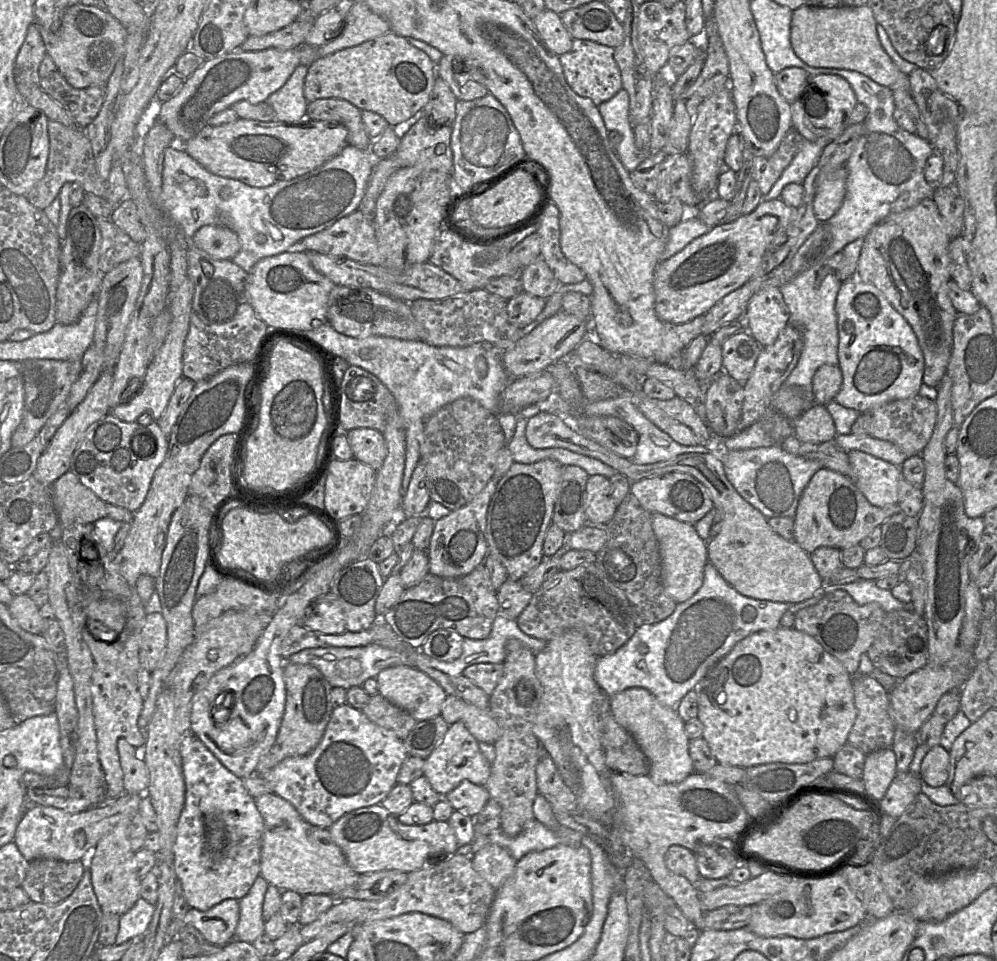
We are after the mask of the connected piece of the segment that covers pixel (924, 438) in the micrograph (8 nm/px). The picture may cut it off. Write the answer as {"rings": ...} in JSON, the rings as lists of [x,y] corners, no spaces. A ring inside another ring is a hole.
{"rings":[[[917,394],[910,398],[887,402],[864,413],[870,415],[868,435],[893,443],[909,458],[920,455],[927,445],[936,423],[937,408],[935,400]]]}

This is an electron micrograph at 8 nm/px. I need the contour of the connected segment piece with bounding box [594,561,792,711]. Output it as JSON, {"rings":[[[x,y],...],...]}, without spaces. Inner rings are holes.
{"rings":[[[710,561],[704,568],[700,589],[687,601],[677,604],[674,612],[659,623],[637,627],[634,635],[615,653],[598,657],[594,678],[600,688],[611,698],[628,688],[644,688],[656,699],[677,711],[682,698],[705,677],[709,670],[726,656],[744,638],[759,631],[770,631],[780,627],[780,620],[792,604],[757,600],[746,597],[735,590]],[[645,644],[648,652],[642,654],[638,647]]]}

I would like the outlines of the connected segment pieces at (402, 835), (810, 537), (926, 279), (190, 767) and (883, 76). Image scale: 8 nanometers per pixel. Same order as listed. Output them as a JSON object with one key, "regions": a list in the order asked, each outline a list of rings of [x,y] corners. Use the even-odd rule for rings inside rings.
{"regions":[[[[380,804],[347,813],[328,830],[348,864],[359,875],[383,870],[410,873],[432,861],[434,864],[446,859],[457,853],[460,847],[455,830],[448,821],[433,820],[424,825],[405,825]]],[[[820,468],[811,477],[800,497],[794,516],[793,541],[809,554],[824,546],[843,550],[859,544],[875,527],[881,526],[886,519],[898,512],[898,504],[876,507],[865,498],[849,477]]],[[[925,198],[873,226],[864,237],[857,265],[857,277],[878,288],[912,327],[924,357],[922,383],[931,387],[937,387],[946,373],[958,315],[948,294],[951,240],[935,201]]],[[[190,734],[184,738],[180,746],[182,758],[182,770],[185,781],[185,803],[180,814],[176,827],[176,839],[172,850],[172,863],[177,879],[181,882],[185,899],[191,908],[200,911],[207,911],[216,904],[225,899],[240,900],[244,897],[252,887],[254,881],[261,873],[261,848],[262,835],[264,832],[264,821],[259,813],[255,798],[252,797],[246,790],[241,778],[229,771],[215,755],[201,742],[194,734]]],[[[802,6],[792,13],[791,44],[798,58],[815,68],[845,69],[859,72],[891,90],[910,91],[909,75],[901,72],[883,49],[870,6]]]]}

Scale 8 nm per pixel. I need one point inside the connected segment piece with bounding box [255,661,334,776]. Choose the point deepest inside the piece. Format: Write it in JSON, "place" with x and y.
{"place":[308,708]}

